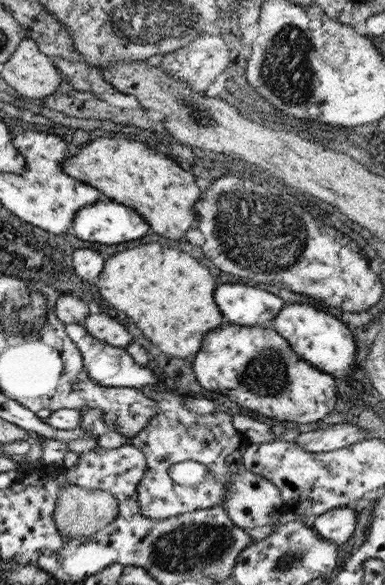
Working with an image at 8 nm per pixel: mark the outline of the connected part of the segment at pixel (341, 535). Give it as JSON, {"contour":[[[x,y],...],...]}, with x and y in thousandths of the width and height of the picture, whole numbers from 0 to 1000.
{"contour":[[[906,863],[842,875],[800,894],[834,921],[881,932],[912,918],[922,891],[922,872]]]}

